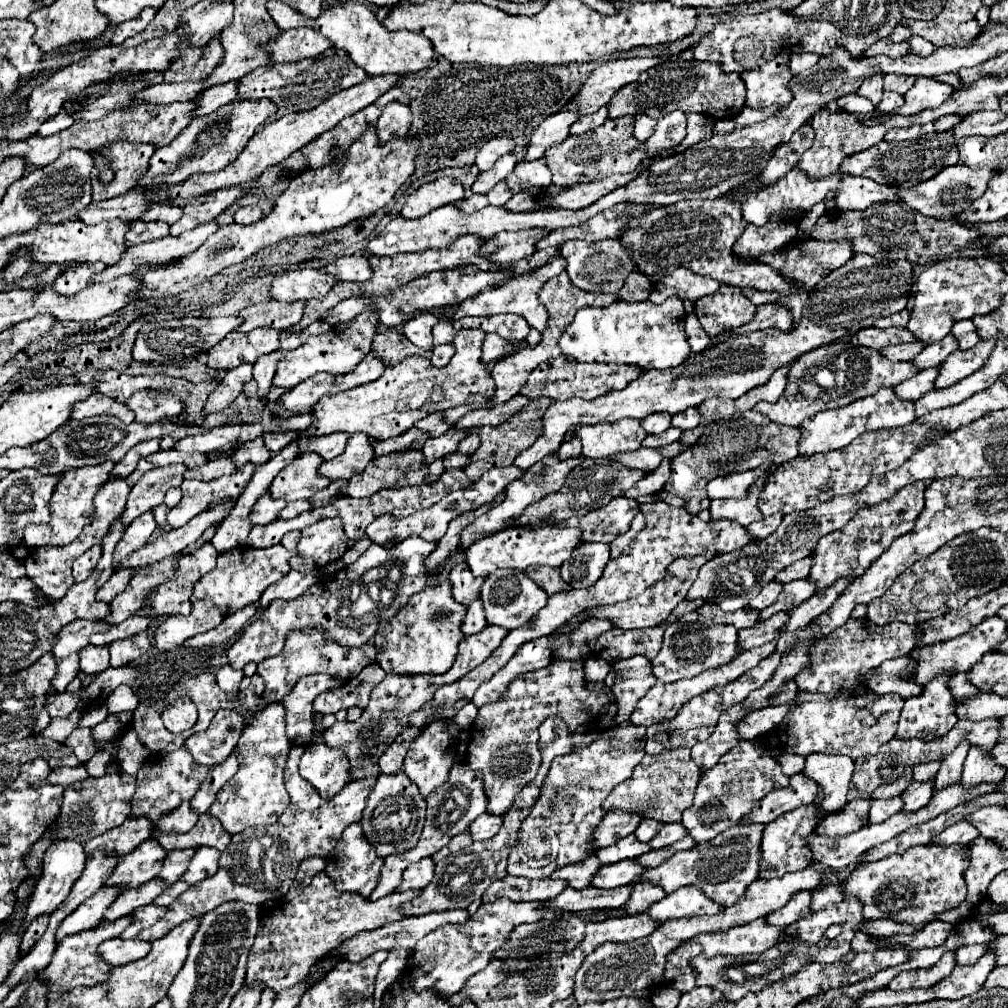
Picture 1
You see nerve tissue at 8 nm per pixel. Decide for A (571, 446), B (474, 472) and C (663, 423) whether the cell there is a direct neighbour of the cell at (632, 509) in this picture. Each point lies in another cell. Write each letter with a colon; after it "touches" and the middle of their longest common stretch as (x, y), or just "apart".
A: apart
B: apart
C: apart

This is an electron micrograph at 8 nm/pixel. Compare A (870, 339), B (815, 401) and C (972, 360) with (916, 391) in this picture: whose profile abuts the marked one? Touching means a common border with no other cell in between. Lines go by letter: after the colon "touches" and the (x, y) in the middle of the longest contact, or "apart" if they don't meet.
A: apart
B: touches (906, 379)
C: touches (936, 377)

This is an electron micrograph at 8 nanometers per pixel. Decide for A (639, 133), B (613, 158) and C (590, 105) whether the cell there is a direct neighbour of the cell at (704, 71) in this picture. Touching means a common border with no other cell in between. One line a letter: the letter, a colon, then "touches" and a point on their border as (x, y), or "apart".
A: touches (646, 114)
B: touches (672, 111)
C: touches (637, 78)

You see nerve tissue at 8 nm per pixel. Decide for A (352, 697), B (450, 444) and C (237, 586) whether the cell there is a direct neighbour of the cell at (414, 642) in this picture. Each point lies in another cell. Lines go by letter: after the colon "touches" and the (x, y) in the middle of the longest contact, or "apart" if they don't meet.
A: touches (381, 667)
B: apart
C: apart

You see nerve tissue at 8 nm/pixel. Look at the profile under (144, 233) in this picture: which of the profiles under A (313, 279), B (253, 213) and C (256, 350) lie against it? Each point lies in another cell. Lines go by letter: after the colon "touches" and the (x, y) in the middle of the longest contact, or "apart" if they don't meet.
A: apart
B: apart
C: apart

